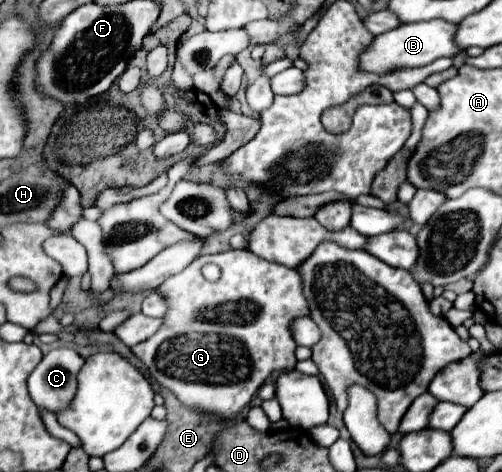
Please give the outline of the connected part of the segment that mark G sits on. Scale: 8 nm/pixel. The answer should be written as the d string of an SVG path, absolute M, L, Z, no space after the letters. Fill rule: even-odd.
M228 250L196 258L188 268L168 278L158 292L168 302L162 324L152 338L136 344L132 352L150 368L152 376L172 390L192 412L208 414L218 420L232 420L246 404L250 404L254 392L268 376L294 370L296 342L290 336L290 322L296 316L308 316L308 302L302 294L302 282L296 270L268 262L246 250ZM208 262L220 266L222 276L218 282L208 282L202 276L200 268Z

